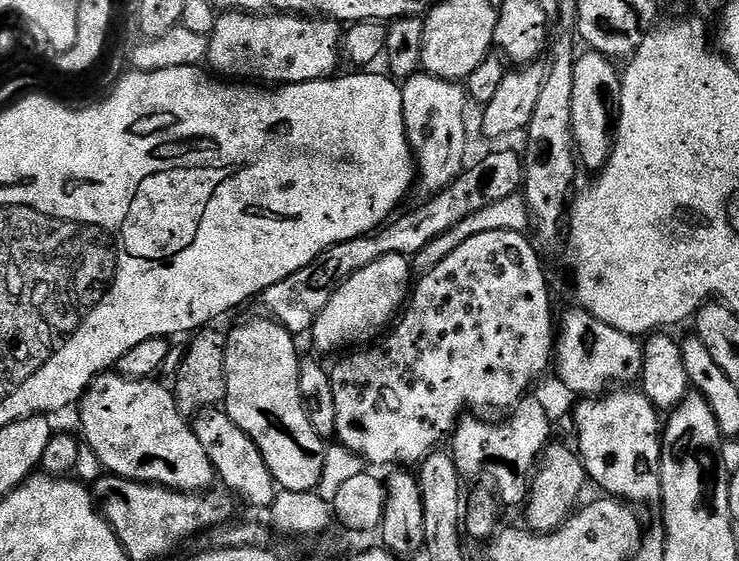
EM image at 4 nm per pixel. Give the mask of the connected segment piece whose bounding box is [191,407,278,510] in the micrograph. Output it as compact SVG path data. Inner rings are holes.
M219 407L204 408L197 412L191 425L198 442L206 449L206 454L210 457L219 483L229 493L235 494L237 497L240 495L246 503L253 504L256 508L263 508L263 510L270 509L272 503L275 502L278 485L273 480L270 470L267 469L258 446L251 438L240 430L227 413Z

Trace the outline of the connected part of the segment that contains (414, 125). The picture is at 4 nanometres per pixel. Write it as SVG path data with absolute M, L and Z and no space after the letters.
M420 70L403 81L400 93L402 94L402 114L408 135L408 145L412 148L414 163L418 173L418 184L425 188L425 193L435 194L444 188L449 188L458 179L466 167L464 155L468 152L468 124L464 115L470 109L470 101L463 83L454 80L443 80L437 76L430 76Z

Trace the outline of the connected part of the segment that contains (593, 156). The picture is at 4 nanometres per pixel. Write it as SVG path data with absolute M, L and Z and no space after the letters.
M584 50L577 55L574 66L574 95L570 102L572 143L578 153L579 163L593 170L604 167L605 162L612 157L612 148L616 144L621 73L612 64L615 63L600 52Z

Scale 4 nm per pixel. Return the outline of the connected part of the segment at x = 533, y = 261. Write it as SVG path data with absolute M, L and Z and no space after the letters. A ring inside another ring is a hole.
M490 230L486 234L474 234L474 238L466 238L466 242L462 242L462 246L458 246L446 258L442 258L442 262L438 262L438 266L423 273L417 284L415 281L398 319L391 325L387 334L381 335L375 342L353 351L356 352L353 356L337 362L336 369L333 367L330 373L337 410L335 439L339 443L343 444L345 448L349 448L355 456L361 456L369 465L416 466L437 451L443 445L440 444L443 440L445 443L451 437L460 417L465 413L492 414L488 412L504 411L507 413L529 395L528 387L551 366L552 360L554 364L554 332L552 336L552 296L548 293L544 264L540 261L539 254L536 253L537 245L535 243L532 245L526 237L524 232Z

